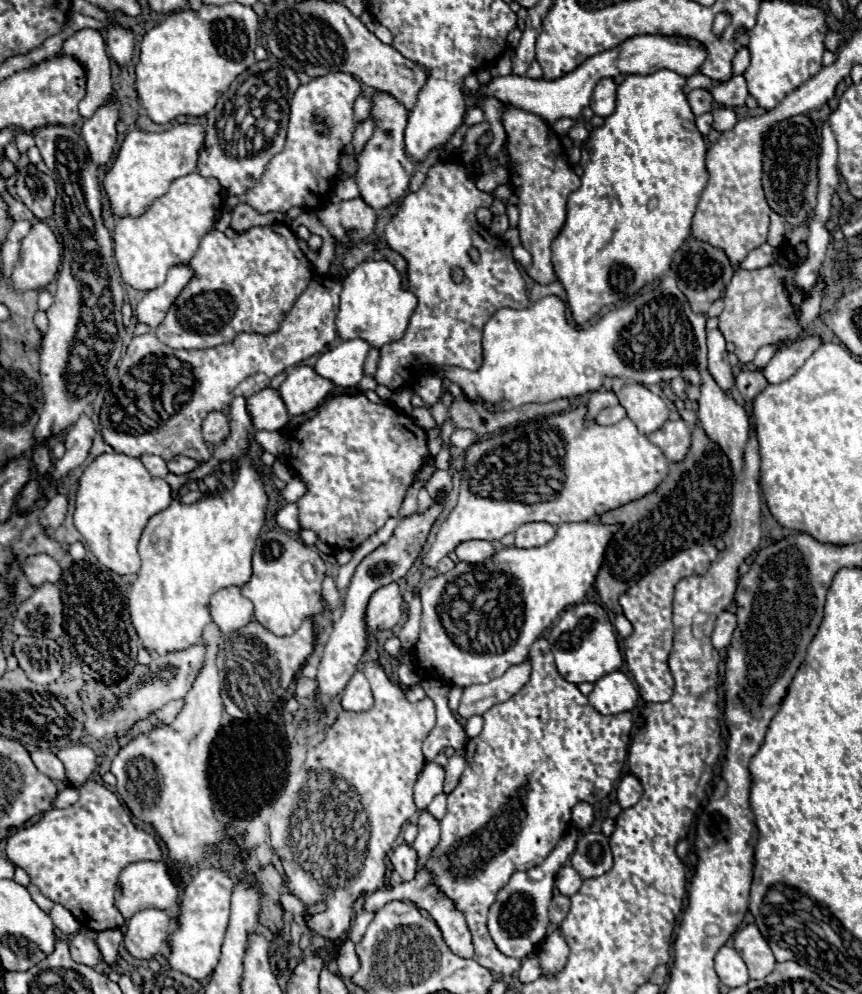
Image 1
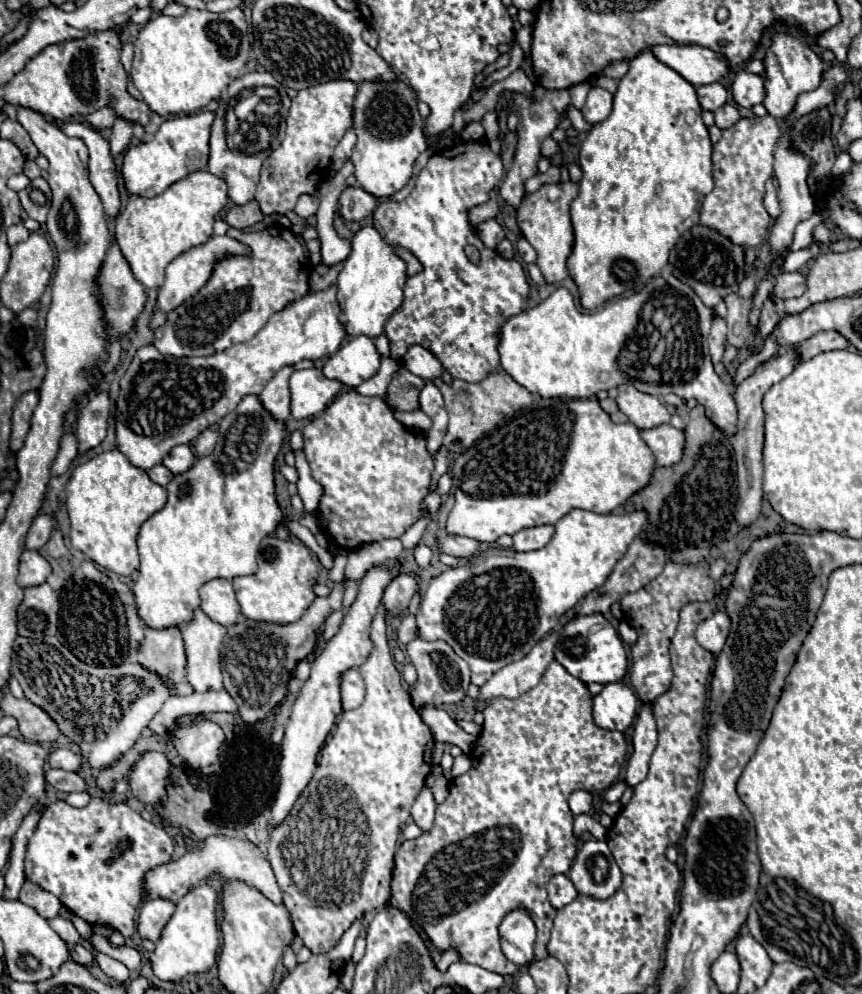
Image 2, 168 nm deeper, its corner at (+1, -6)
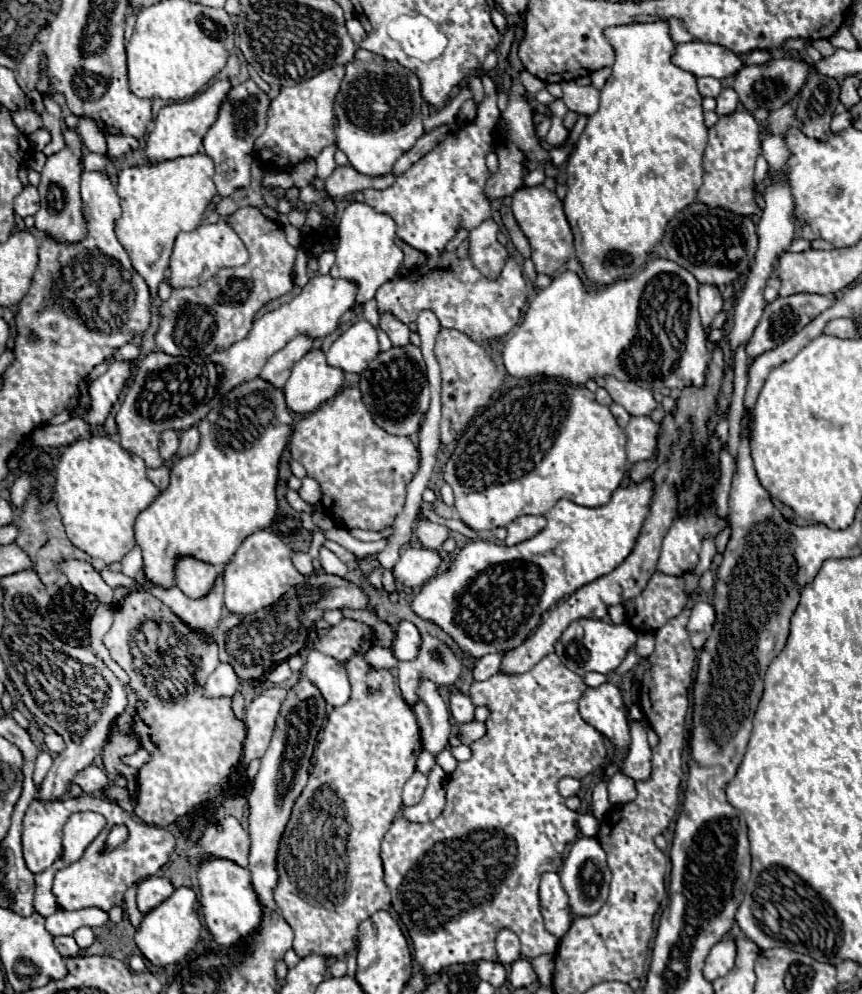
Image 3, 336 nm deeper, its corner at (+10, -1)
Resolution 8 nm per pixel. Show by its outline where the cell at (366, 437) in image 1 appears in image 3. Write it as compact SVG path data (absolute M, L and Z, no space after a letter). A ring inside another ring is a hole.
M344 387L336 397L320 405L316 411L308 413L294 425L290 441L292 459L304 465L306 475L316 479L322 487L322 507L332 513L336 507L338 521L346 529L364 529L364 531L382 531L392 525L394 519L402 513L406 501L406 487L418 471L420 455L416 445L408 437L396 437L378 427L372 419L370 409L366 407L358 387Z

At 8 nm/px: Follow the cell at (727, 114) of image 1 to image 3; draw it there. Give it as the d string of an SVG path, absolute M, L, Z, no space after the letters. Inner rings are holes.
M724 89L718 97L716 97L716 113L718 115L730 115L736 111L738 107L738 95L734 93L734 89Z

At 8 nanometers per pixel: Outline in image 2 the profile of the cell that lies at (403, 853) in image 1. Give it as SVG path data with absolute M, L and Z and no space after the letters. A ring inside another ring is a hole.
M551 662L547 672L543 674L541 680L549 680L547 682L539 682L535 688L531 688L529 692L521 694L519 698L515 700L501 700L501 698L491 698L489 704L483 708L483 714L485 714L485 722L483 722L483 732L479 734L479 740L477 740L477 746L475 750L471 752L471 760L473 760L473 768L457 778L451 780L449 784L449 796L443 804L437 806L437 814L435 814L435 826L429 830L429 832L423 832L419 838L415 840L405 840L399 850L395 852L395 868L393 868L393 880L391 880L391 896L393 900L399 904L399 910L403 910L411 920L415 920L427 934L427 938L431 940L431 944L439 950L439 952L445 952L445 950L455 950L463 962L469 962L469 964L477 964L485 970L491 970L491 972L497 972L497 974L513 974L517 968L513 966L513 962L509 962L503 952L501 952L501 946L499 946L499 924L501 920L511 912L511 910L527 910L535 922L535 928L537 929L537 937L534 947L533 961L538 961L539 958L545 958L549 952L547 952L547 942L549 942L549 932L553 928L553 918L555 918L555 908L549 904L547 900L547 880L555 874L567 874L569 868L571 868L571 862L575 858L573 850L577 852L577 838L573 834L573 812L569 810L569 794L573 790L587 790L587 792L599 792L603 788L609 788L617 778L619 778L619 770L621 770L621 764L625 760L625 754L627 754L627 744L625 744L625 738L621 732L609 732L609 730L603 730L599 726L593 724L593 718L591 718L591 702L593 702L593 696L589 694L585 682L577 680L575 676L567 674L567 670L559 664L559 662ZM427 872L427 892L423 894L415 894L415 888L419 886L419 880L421 876L425 876Z

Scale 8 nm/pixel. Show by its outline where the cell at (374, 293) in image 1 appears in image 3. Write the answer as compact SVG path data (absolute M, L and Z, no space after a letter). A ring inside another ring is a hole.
M362 201L348 203L338 225L336 263L330 269L330 277L346 279L358 287L354 307L374 299L376 289L398 275L402 251L396 247L394 239L396 239L396 225L390 217L386 217L384 213L374 213L374 209L370 209Z

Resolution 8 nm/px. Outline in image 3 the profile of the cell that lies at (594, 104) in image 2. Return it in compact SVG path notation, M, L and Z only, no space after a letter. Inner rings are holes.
M564 81L562 91L564 91L562 101L566 103L566 107L570 111L574 111L578 115L590 117L600 107L600 91L592 85L582 87L582 85L576 85L574 81Z

